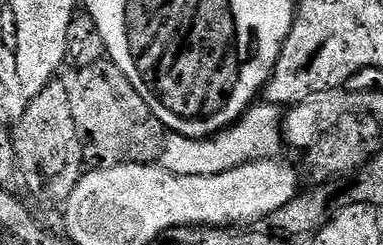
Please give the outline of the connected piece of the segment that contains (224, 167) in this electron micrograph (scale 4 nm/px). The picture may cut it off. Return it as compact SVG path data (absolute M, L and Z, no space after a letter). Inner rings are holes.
M255 104L233 126L208 138L185 138L170 134L164 147L165 169L184 176L216 176L245 162L274 160L284 150L282 137L283 111L269 104Z

